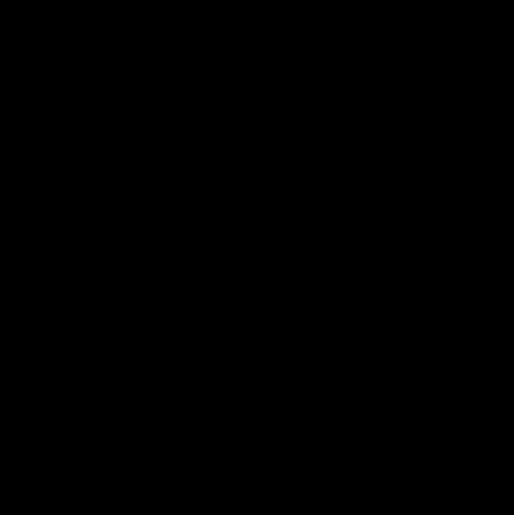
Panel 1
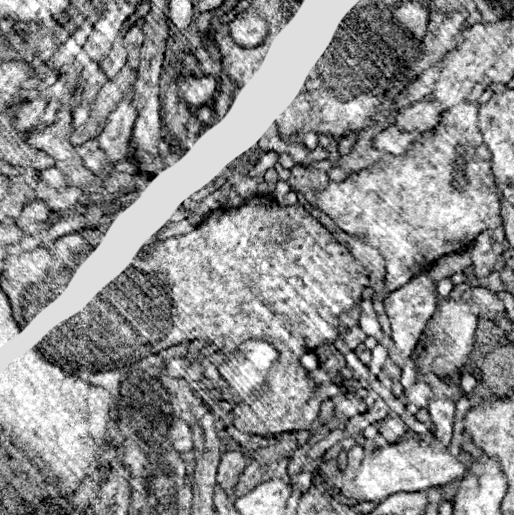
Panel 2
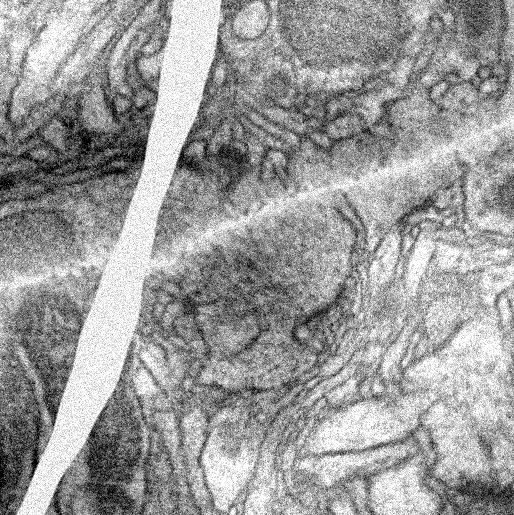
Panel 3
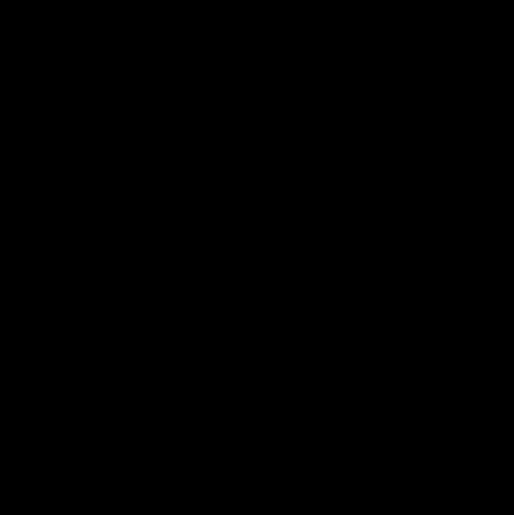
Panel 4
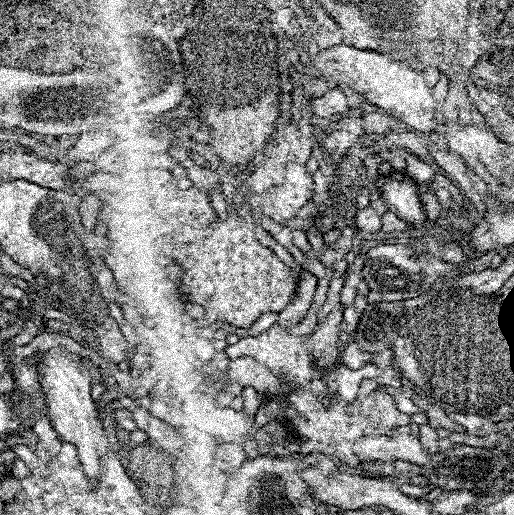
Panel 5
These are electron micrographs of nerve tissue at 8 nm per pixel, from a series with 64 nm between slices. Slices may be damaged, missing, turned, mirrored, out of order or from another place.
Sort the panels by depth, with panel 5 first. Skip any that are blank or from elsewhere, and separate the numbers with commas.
5, 3, 2

